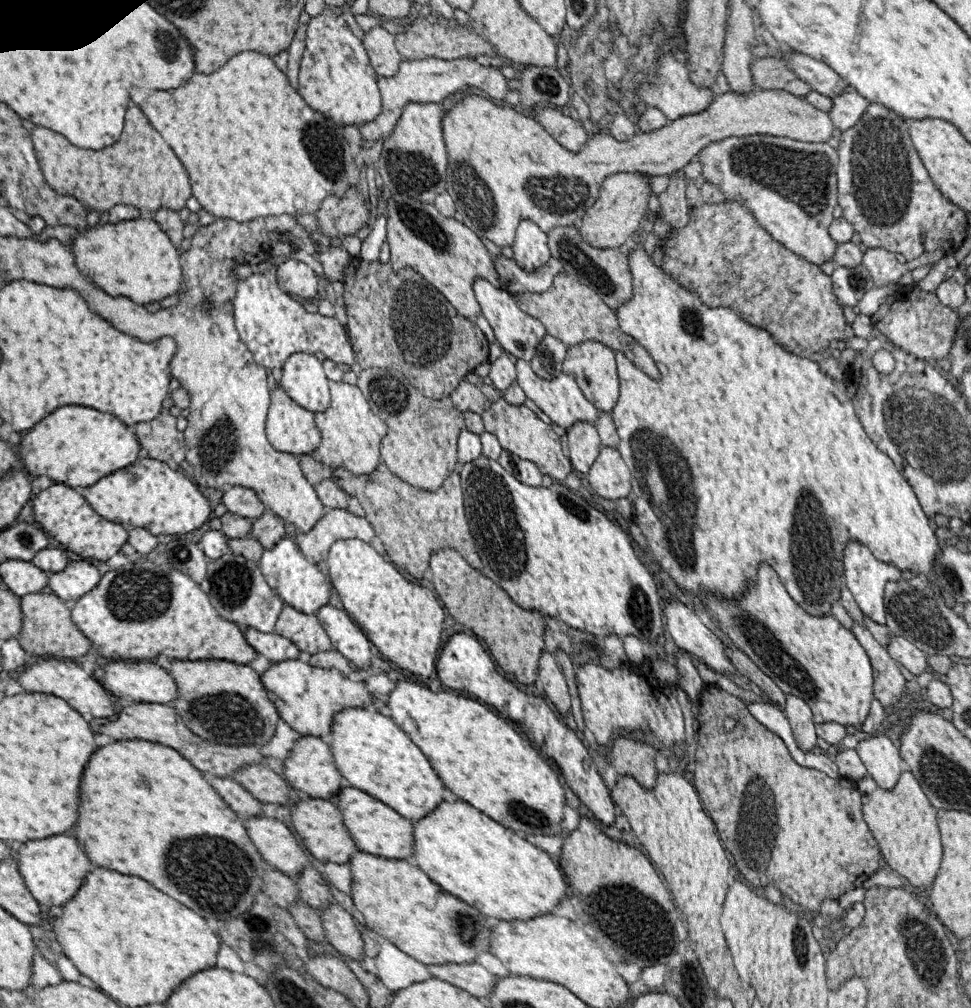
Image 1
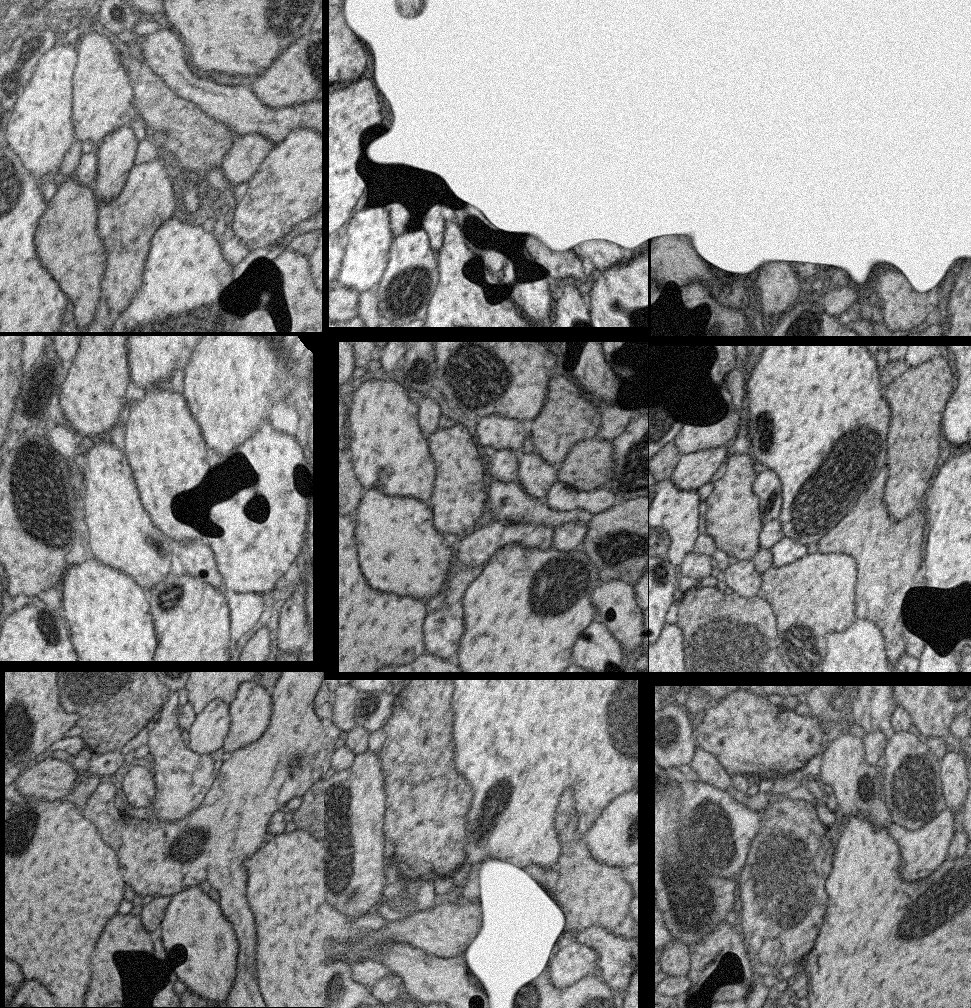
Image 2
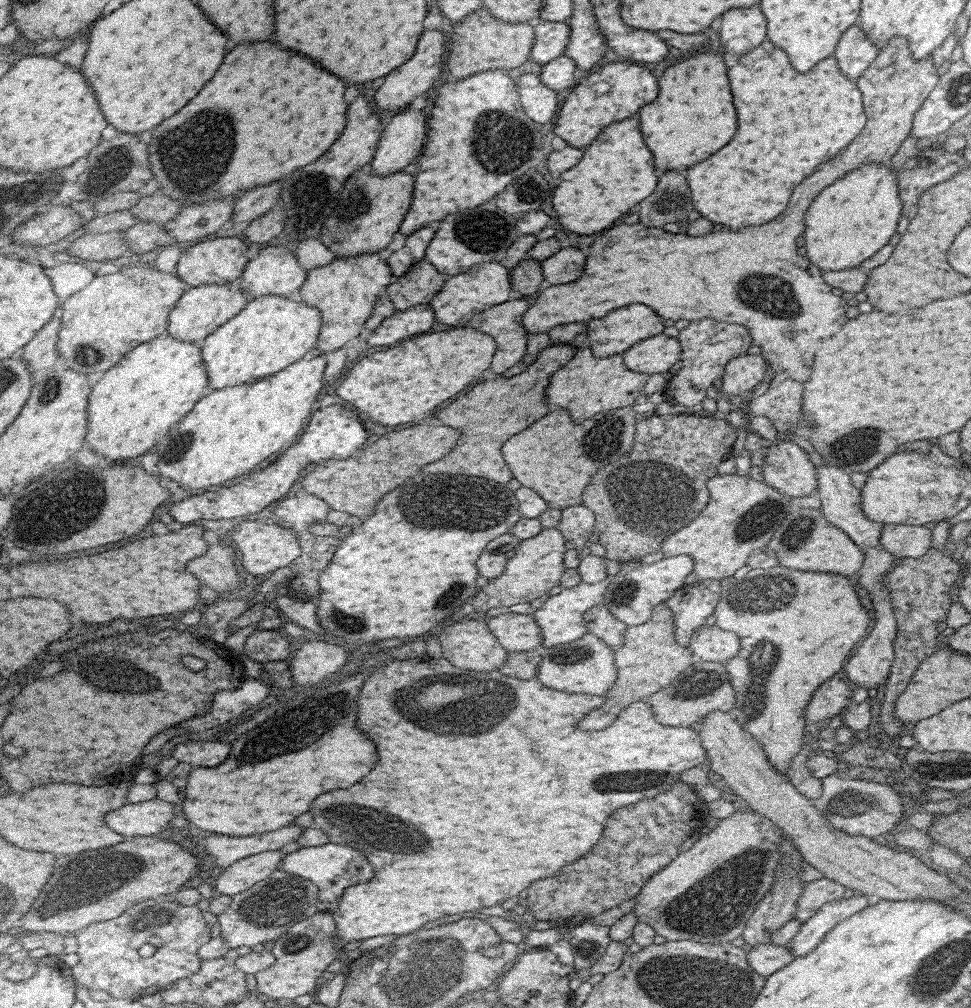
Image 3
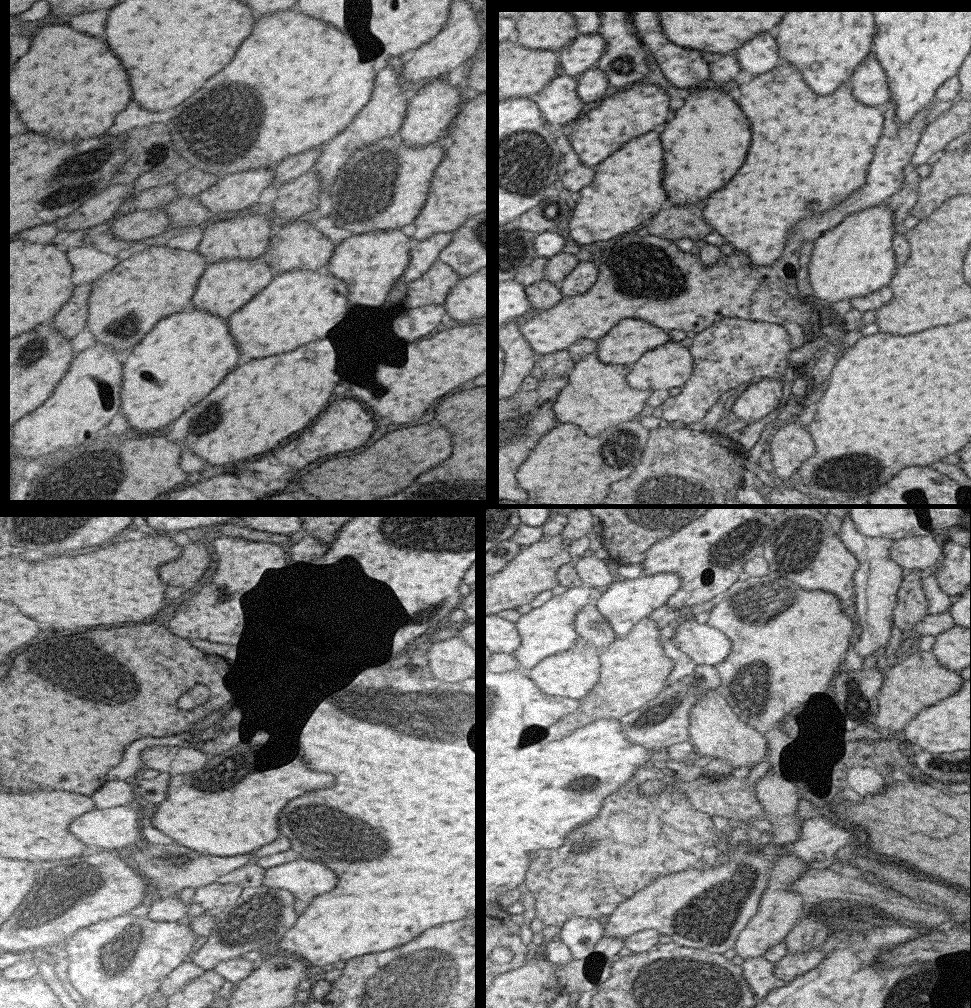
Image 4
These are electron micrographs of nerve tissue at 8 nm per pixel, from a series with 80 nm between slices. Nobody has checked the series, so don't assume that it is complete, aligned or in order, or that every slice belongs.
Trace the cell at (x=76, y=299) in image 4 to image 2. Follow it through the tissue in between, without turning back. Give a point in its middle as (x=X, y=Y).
(x=198, y=563)

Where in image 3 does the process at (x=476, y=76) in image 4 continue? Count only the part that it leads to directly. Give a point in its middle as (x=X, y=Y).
(x=481, y=43)

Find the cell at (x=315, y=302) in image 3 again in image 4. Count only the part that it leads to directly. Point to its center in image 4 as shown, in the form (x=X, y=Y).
(x=371, y=263)

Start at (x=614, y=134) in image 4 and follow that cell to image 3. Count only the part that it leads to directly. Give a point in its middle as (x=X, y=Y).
(x=614, y=93)

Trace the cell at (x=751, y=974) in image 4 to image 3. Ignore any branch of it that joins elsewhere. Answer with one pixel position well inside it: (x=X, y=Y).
(x=766, y=959)

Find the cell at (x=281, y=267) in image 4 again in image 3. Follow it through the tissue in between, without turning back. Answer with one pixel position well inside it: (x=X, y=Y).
(x=276, y=272)

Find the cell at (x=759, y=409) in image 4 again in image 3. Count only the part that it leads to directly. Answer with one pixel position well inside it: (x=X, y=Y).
(x=740, y=375)

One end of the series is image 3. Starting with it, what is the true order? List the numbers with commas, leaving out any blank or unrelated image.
3, 2, 1, 4

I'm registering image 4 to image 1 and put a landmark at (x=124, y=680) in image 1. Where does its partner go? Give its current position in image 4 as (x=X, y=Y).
(x=429, y=109)

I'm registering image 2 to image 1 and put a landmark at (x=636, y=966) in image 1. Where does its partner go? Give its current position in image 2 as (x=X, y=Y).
(x=73, y=471)

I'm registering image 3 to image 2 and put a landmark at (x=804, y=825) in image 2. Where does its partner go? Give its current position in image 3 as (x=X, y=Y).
(x=364, y=982)

